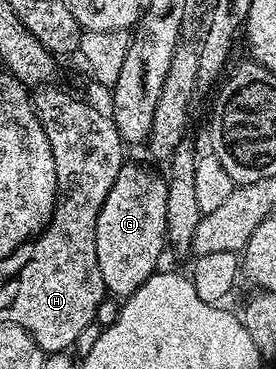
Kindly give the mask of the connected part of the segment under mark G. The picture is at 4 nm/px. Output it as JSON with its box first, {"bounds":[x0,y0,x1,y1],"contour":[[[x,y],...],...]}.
{"bounds":[95,163,168,297],"contour":[[[122,163],[95,228],[99,272],[110,295],[129,297],[156,273],[159,256],[167,244],[167,186],[168,181],[151,169],[141,164]]]}

